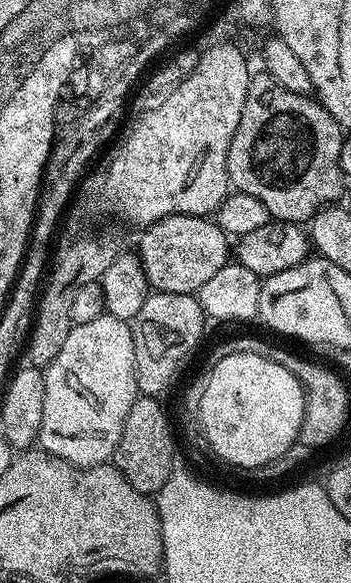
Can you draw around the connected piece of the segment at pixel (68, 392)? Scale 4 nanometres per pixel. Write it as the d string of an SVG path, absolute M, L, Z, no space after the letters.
M104 314L93 318L93 322L74 325L43 378L44 418L38 437L42 451L78 468L108 463L119 445L125 418L129 418L133 402L141 395L135 377L135 339L130 323Z

